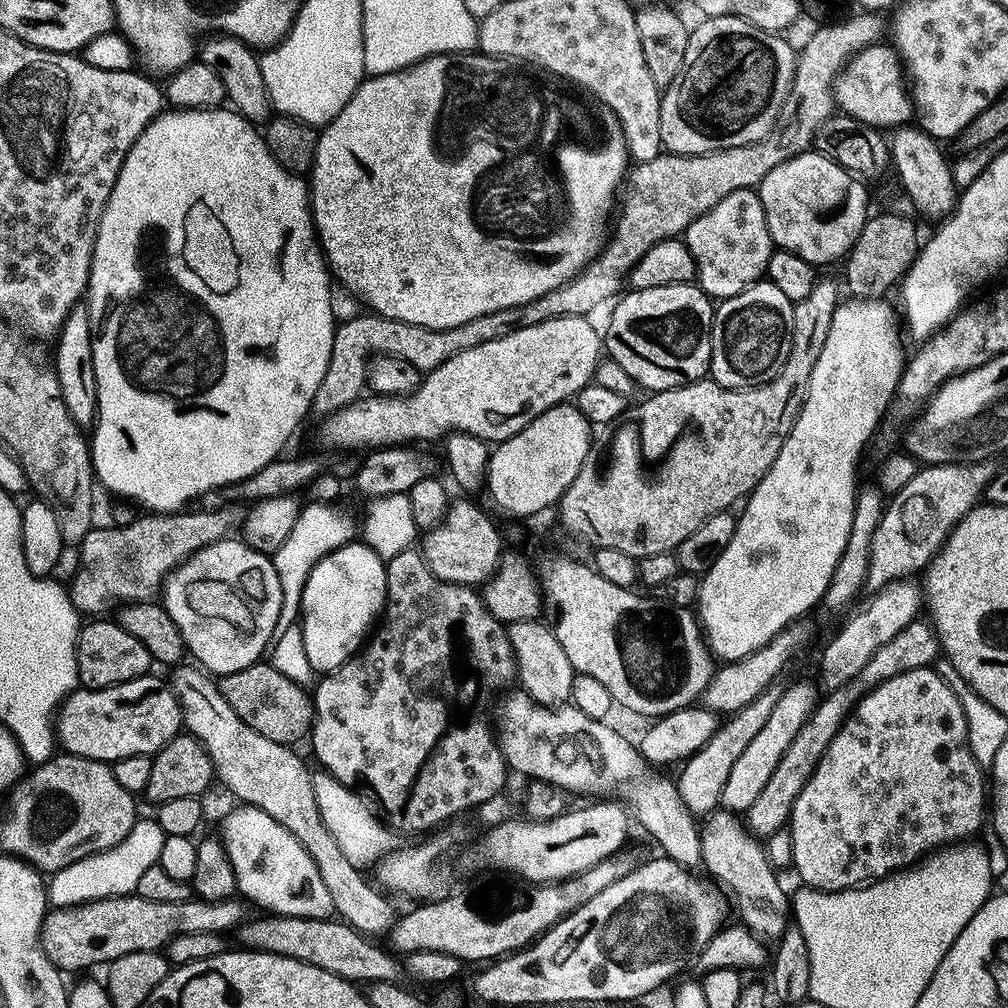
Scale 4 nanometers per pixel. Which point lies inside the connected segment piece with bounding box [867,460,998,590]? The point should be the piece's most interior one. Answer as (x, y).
(917, 520)

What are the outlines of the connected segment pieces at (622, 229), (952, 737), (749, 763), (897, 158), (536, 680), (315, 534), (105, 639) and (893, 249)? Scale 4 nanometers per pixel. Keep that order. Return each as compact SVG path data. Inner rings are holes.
M860 12L857 16L850 17L849 20L844 19L840 18L833 23L819 25L815 29L817 32L805 42L804 49L802 47L799 49L796 57L796 73L792 79L788 97L784 99L784 105L776 119L776 125L767 136L762 137L761 140L753 144L734 146L726 150L714 150L697 156L661 154L652 160L639 161L627 173L626 187L623 189L623 192L625 191L624 209L621 210L620 217L618 217L619 212L615 217L614 231L611 233L610 239L601 248L600 255L595 260L592 260L573 280L563 284L560 288L550 290L548 294L542 294L522 306L498 310L494 314L486 314L482 318L474 318L472 322L466 322L462 326L454 326L446 330L414 326L413 324L398 322L375 314L356 316L353 320L343 321L341 319L336 325L330 362L326 366L326 374L322 378L322 386L318 386L318 394L314 394L312 399L312 412L329 414L347 406L353 400L359 400L366 388L365 376L368 363L374 354L396 356L398 359L408 362L410 366L416 367L419 372L427 374L435 370L436 367L442 366L447 359L453 358L456 354L461 354L464 350L471 350L474 346L493 342L493 340L502 338L504 335L510 335L512 331L537 325L550 318L588 316L595 310L596 304L602 303L603 300L609 299L608 301L611 301L621 291L622 285L628 279L628 273L644 257L646 250L650 250L655 244L663 240L674 240L683 237L685 230L698 217L709 212L715 204L722 202L722 198L726 198L726 194L734 194L734 190L742 190L743 188L755 189L762 182L762 178L766 178L766 174L770 174L770 170L774 170L774 166L778 166L798 154L809 151L813 147L816 132L822 126L822 122L826 122L834 114L834 85L836 77L839 76L840 71L846 67L854 54L858 54L863 48L868 48L877 43L883 37L880 35L883 32L885 35L886 32L885 17L883 20L882 17L875 16L872 12Z
M932 666L918 670L906 670L906 674L886 678L886 682L874 686L859 700L846 718L844 725L838 730L838 734L834 734L834 742L830 742L826 754L822 754L810 782L806 782L806 786L802 786L802 794L798 794L790 817L792 864L796 867L797 874L800 875L799 883L801 885L816 888L820 892L841 892L847 888L882 880L885 876L892 875L893 872L903 872L905 868L913 867L929 854L949 844L958 844L975 837L985 824L986 772L975 760L968 745L966 715L963 713L962 703Z
M800 680L797 684L790 685L788 689L785 687L781 691L778 706L774 706L770 718L766 718L766 726L762 726L762 730L758 730L758 734L754 734L750 746L746 746L746 750L742 750L738 762L734 762L734 766L730 769L730 776L726 778L726 784L722 786L720 804L727 811L733 814L747 813L754 798L758 798L758 794L762 794L762 786L766 786L766 782L770 782L770 774L774 774L774 766L778 766L782 754L786 754L786 750L794 742L794 738L802 730L808 717L812 715L812 711L817 706L817 685L813 684Z
M901 126L891 133L891 167L900 175L903 195L912 200L917 213L939 221L956 207L958 187L952 176L950 160L940 153L941 145L923 127Z
M533 619L511 623L507 627L508 638L514 652L517 677L519 682L520 680L522 682L521 689L540 704L556 706L569 699L576 673L570 666L570 660L558 642L557 636L541 622Z
M326 502L305 503L300 510L294 528L290 532L285 542L272 554L275 572L278 574L279 585L282 586L282 610L279 611L278 622L274 626L271 634L271 645L283 637L283 633L297 623L300 613L302 590L305 579L308 577L310 569L317 561L327 556L335 548L351 543L358 534L358 516L353 510L336 502L328 504Z
M92 618L83 625L76 639L78 681L86 688L109 688L122 682L130 682L153 671L154 661L150 650L133 634L123 629L115 619Z
M887 210L887 212L878 213L877 216L876 216L876 213L869 215L867 222L860 226L860 231L856 233L856 241L854 242L854 246L848 252L847 257L846 257L846 263L843 265L843 267L845 266L844 268L844 280L845 281L843 280L843 283L846 285L846 288L847 288L846 283L848 283L848 288L850 291L852 291L849 293L851 293L853 297L859 298L861 300L874 300L874 299L883 297L885 294L888 294L884 292L890 291L891 288L893 291L893 289L897 287L898 281L901 279L901 276L902 276L902 270L907 270L907 268L909 268L910 265L915 262L916 254L917 252L920 251L922 247L921 237L919 238L916 237L916 224L914 220L915 219L913 219L911 215L904 215L902 213L898 213L893 210Z

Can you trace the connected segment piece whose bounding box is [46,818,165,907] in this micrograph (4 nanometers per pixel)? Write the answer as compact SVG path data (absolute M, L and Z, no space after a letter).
M137 819L130 834L126 834L126 838L116 847L104 852L93 851L86 858L53 873L46 888L49 903L53 907L68 907L104 897L131 895L143 871L150 870L152 864L159 864L164 838L162 826L158 826L156 819Z

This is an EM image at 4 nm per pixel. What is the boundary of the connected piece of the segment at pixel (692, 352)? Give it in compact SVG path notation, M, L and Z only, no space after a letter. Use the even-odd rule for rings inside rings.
M699 283L634 288L612 306L608 325L602 328L602 348L607 359L618 362L634 378L637 389L645 388L648 394L674 390L709 375L714 304Z

